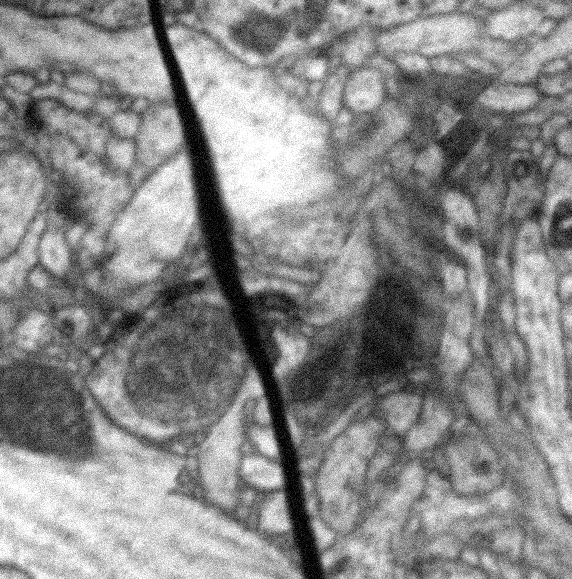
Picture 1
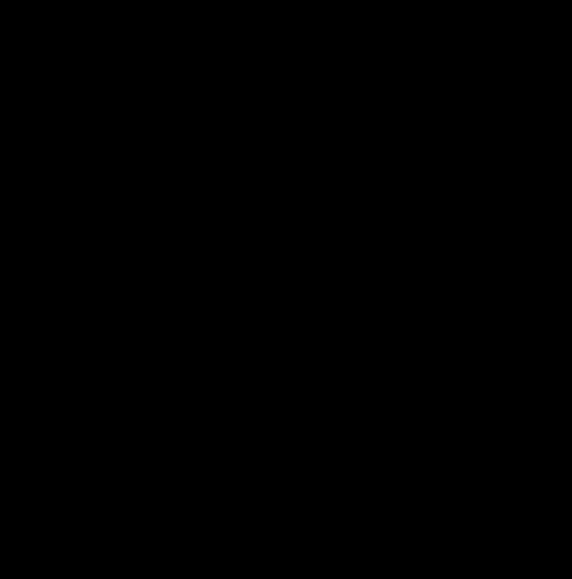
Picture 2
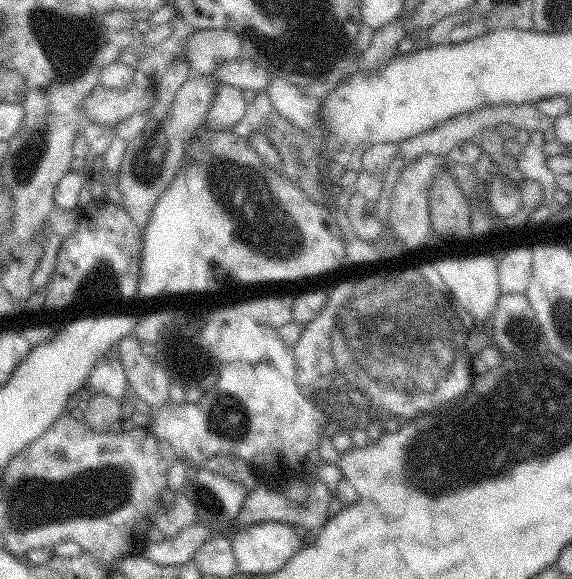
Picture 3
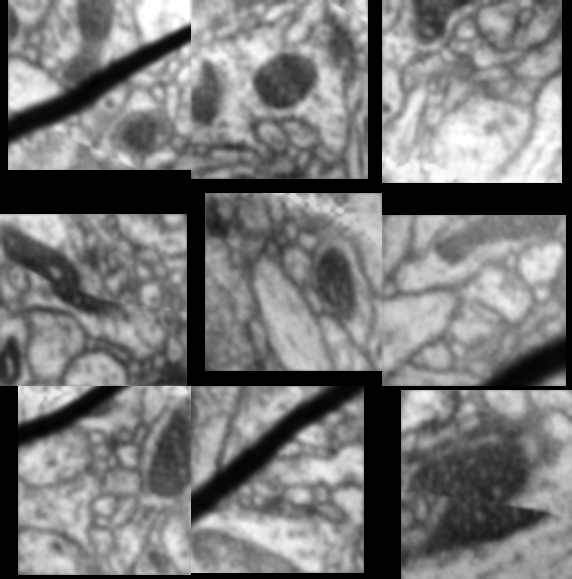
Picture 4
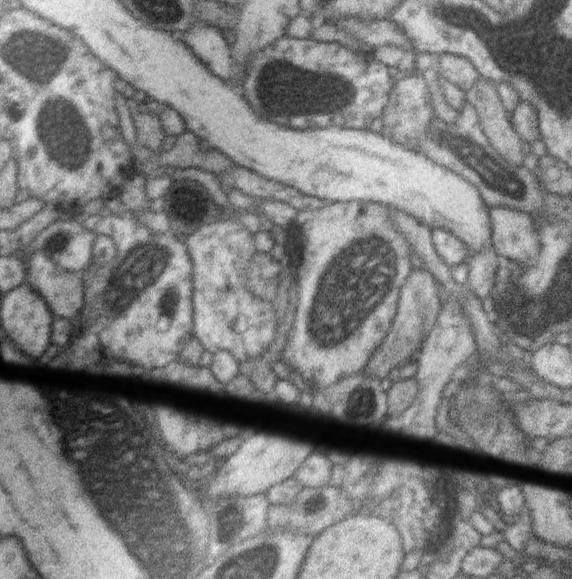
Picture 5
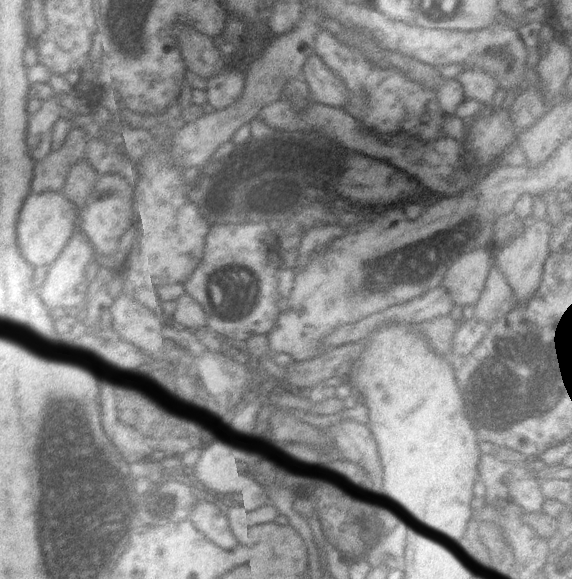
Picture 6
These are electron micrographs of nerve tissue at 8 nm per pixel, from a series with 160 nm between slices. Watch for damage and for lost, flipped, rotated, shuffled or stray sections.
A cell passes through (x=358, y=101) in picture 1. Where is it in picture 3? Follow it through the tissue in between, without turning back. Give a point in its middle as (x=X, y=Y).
(x=229, y=106)

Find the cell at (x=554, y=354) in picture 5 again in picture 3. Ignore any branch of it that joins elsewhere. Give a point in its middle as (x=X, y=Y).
(x=380, y=4)

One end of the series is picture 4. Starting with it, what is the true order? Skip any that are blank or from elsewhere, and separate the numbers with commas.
4, 5, 3, 6, 1

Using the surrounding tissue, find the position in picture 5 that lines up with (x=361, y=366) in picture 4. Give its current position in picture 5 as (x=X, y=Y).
(x=216, y=546)

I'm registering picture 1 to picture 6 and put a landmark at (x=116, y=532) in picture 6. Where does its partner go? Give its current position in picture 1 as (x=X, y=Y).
(x=30, y=378)

